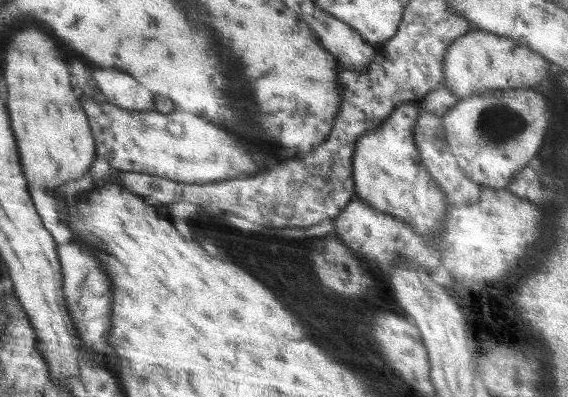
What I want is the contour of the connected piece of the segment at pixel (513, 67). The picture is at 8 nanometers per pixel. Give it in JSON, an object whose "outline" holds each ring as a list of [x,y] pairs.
{"outline":[[[473,30],[463,35],[463,37],[455,39],[446,49],[446,53],[443,56],[443,79],[441,86],[446,87],[455,97],[461,100],[499,90],[536,88],[537,85],[535,83],[539,83],[539,81],[548,82],[552,72],[549,60],[533,52],[517,40],[496,35],[489,31]]]}

